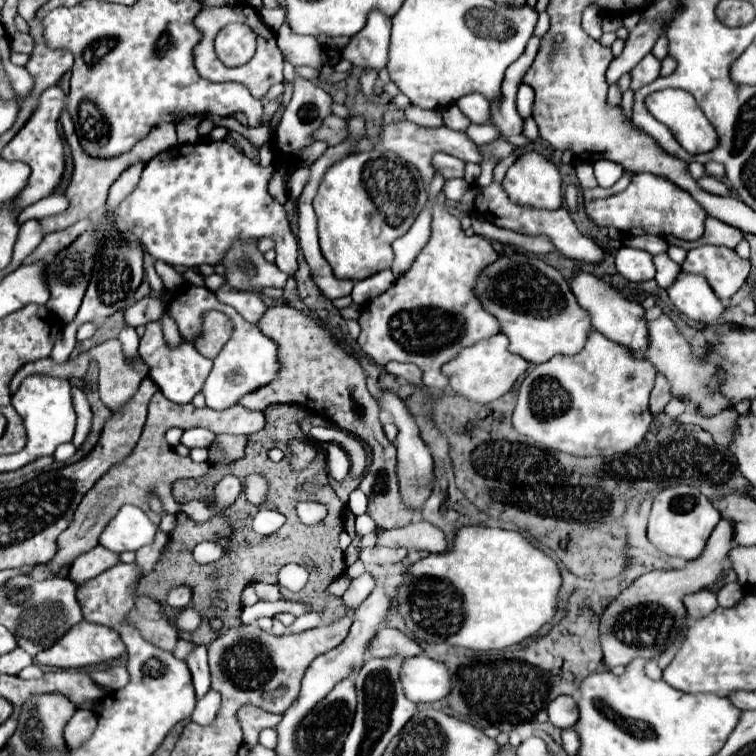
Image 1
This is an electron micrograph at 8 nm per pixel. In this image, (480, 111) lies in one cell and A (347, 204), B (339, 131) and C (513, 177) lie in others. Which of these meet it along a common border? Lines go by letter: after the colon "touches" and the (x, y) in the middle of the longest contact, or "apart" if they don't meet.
A: apart
B: apart
C: apart

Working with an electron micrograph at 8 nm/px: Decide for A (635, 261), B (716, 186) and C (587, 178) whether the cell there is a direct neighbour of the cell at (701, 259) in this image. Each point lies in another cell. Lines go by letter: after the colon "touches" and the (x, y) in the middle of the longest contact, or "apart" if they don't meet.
A: apart
B: apart
C: apart

